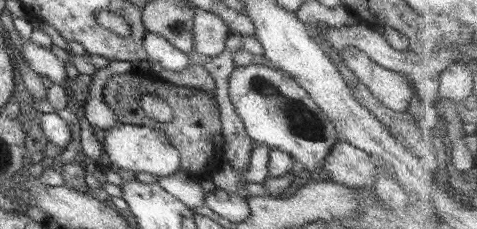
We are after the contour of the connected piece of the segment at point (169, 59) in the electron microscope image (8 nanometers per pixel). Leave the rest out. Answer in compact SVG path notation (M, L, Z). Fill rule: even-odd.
M146 31L143 47L148 55L148 62L157 62L165 70L179 72L191 64L191 57L187 53L181 53L175 46L172 46L165 38Z

